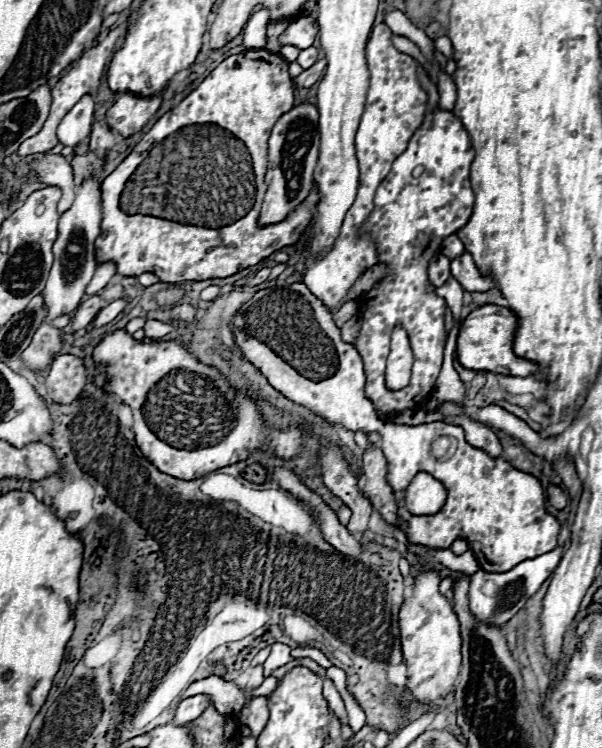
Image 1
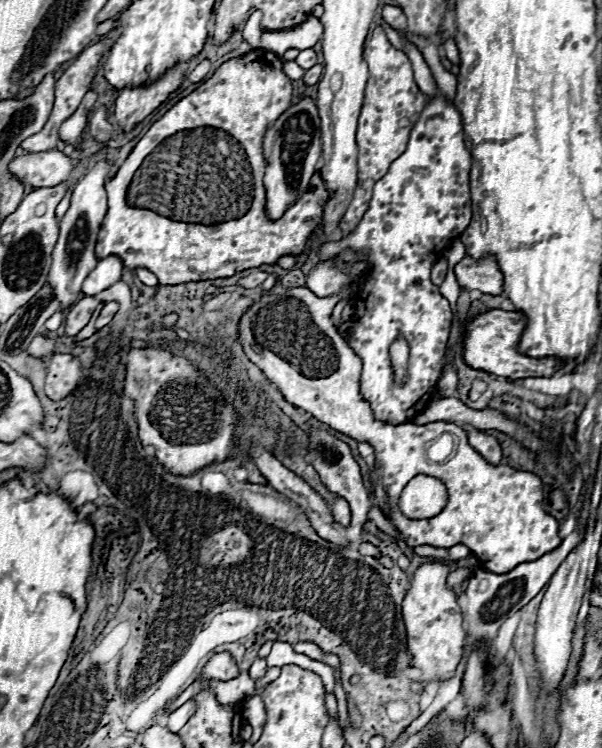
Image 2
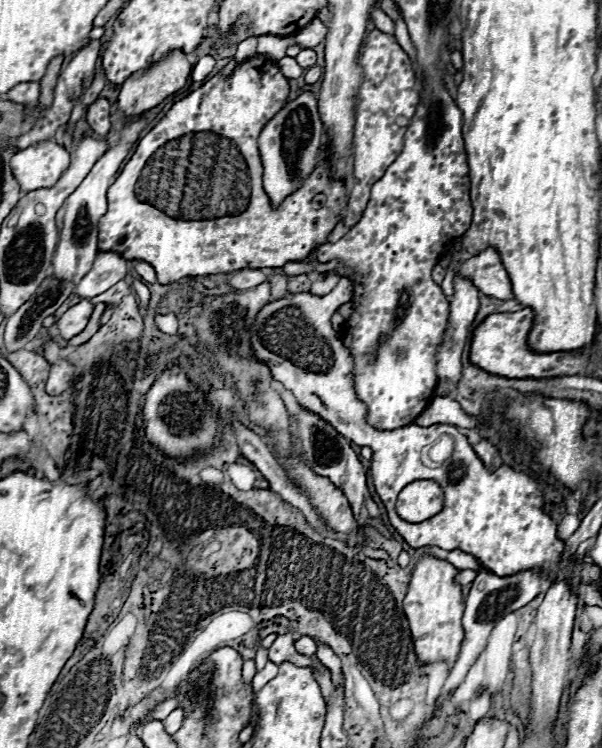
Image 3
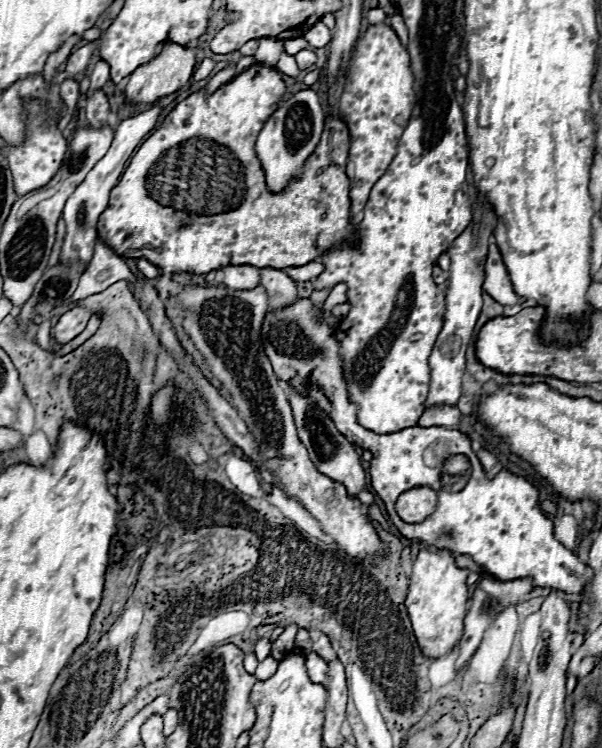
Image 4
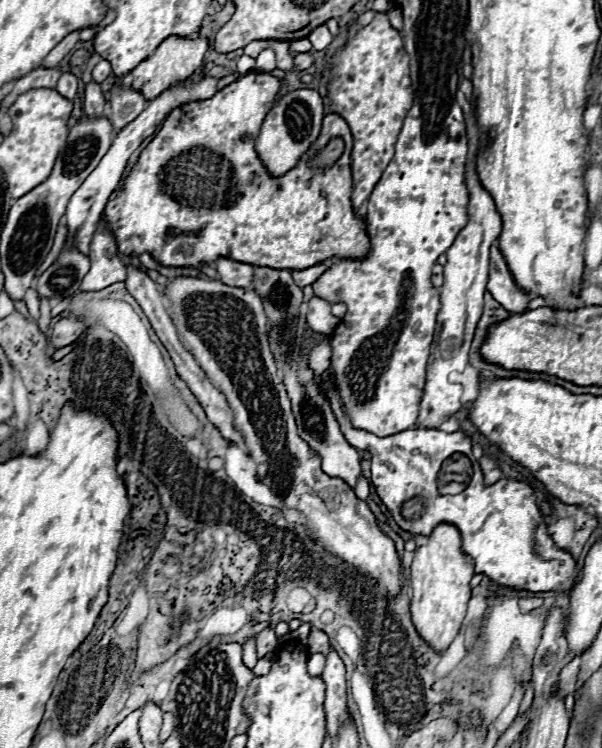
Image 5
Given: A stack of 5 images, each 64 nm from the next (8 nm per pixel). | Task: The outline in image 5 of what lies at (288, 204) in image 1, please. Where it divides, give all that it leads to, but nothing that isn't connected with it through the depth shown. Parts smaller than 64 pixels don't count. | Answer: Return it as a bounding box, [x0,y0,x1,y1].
[256,88,324,178]

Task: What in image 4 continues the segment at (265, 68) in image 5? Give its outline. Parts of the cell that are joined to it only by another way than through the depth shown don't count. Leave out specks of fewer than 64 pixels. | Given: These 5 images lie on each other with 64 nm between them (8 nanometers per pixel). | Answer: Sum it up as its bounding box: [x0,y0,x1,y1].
[254,38,284,66]

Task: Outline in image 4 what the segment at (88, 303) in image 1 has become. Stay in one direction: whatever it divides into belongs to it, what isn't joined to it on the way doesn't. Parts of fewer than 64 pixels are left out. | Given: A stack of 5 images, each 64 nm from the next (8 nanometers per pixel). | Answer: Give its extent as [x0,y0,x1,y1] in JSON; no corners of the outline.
[54,306,92,344]

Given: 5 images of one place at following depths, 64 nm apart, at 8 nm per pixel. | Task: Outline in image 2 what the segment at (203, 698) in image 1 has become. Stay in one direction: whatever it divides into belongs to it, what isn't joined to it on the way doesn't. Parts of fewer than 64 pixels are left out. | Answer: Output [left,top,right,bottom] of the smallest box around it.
[168,700,196,732]

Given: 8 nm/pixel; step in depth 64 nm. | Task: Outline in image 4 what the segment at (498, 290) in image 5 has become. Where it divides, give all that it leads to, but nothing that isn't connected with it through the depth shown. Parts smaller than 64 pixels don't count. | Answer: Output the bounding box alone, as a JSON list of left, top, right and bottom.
[482,244,522,306]

